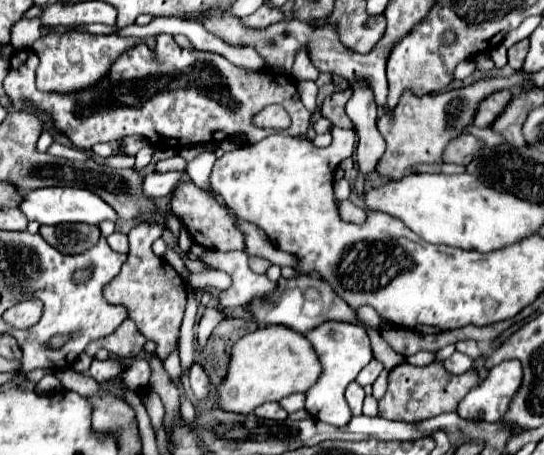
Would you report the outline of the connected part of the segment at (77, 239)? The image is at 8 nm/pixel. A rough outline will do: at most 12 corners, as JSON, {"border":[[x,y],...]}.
{"border":[[90,224],[40,226],[62,254],[80,254],[100,238]]}

